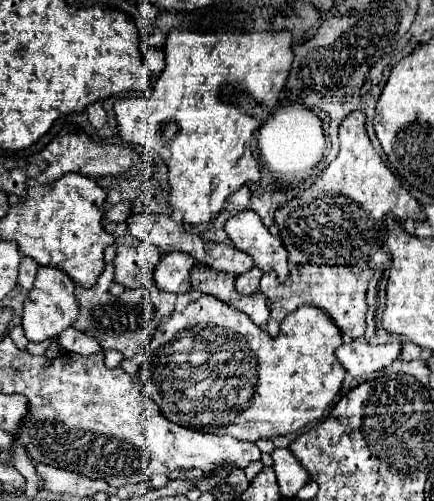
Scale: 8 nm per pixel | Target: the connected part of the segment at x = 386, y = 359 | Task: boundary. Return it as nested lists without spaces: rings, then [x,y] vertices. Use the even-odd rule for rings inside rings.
[[[356,340],[356,342],[344,342],[334,354],[340,366],[354,380],[362,380],[392,364],[400,354],[400,344],[398,342],[368,344],[364,340]]]

